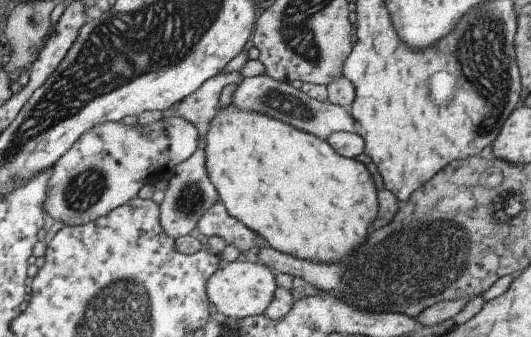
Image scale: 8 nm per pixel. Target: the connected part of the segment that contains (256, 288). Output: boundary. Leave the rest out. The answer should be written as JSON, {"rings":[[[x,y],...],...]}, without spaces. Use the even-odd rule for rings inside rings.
{"rings":[[[232,261],[224,263],[220,269],[209,277],[205,285],[205,292],[209,303],[216,307],[217,311],[224,313],[228,318],[236,320],[248,316],[264,314],[268,304],[272,301],[276,285],[275,275],[269,267],[250,261]]]}

